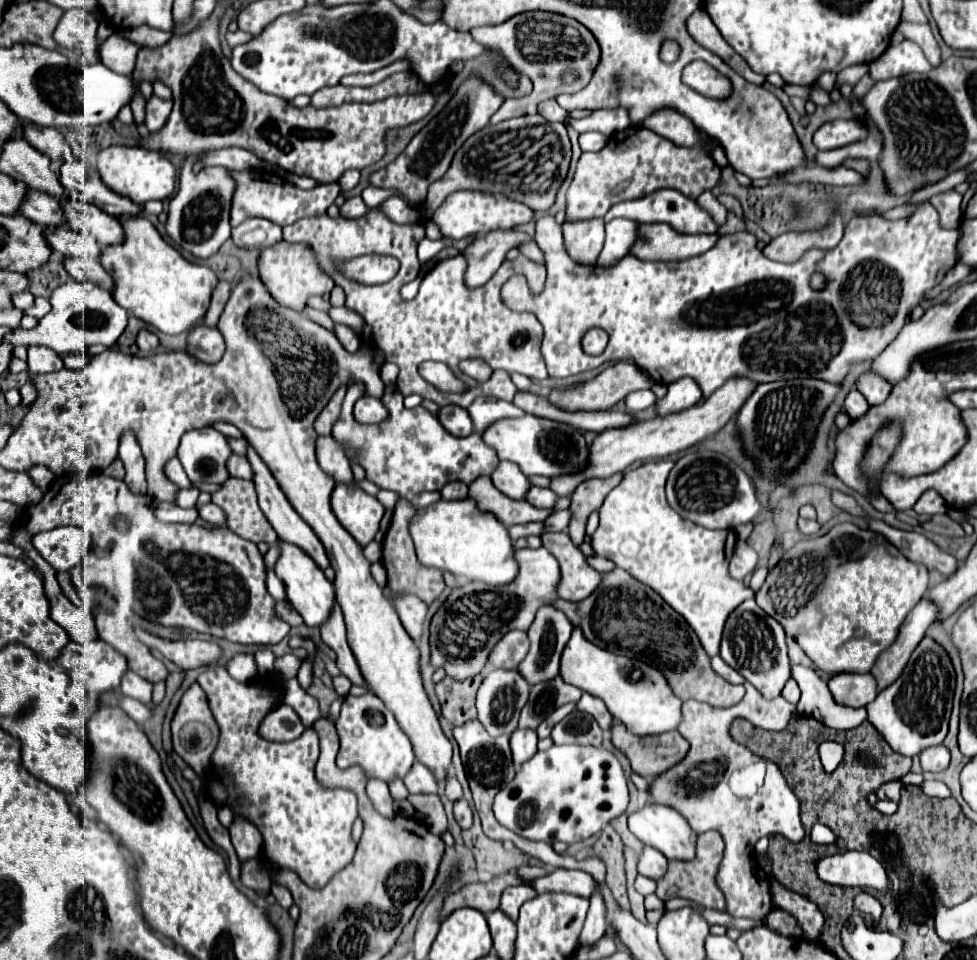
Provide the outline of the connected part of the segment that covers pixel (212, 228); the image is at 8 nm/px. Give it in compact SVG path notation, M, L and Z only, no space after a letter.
M187 156L179 188L169 202L169 216L165 224L167 236L175 242L175 246L191 252L195 258L211 258L221 244L225 242L225 224L229 224L229 208L231 208L231 194L235 190L235 182L231 182L225 168L213 166L205 168L199 174L193 174L195 156Z

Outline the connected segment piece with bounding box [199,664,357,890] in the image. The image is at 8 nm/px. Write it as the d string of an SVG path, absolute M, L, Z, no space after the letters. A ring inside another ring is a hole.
M211 666L199 676L199 686L207 694L209 708L213 712L213 718L219 726L219 744L209 760L209 770L205 776L205 790L207 798L215 806L227 806L231 808L233 816L245 814L249 822L257 826L257 830L263 834L263 858L269 864L275 864L277 868L287 868L295 872L309 888L323 888L335 872L339 872L343 866L351 862L351 856L355 854L355 842L351 840L351 826L357 818L357 798L349 790L325 790L315 778L315 762L319 758L319 736L313 728L307 728L301 738L279 744L269 742L259 736L259 724L263 718L273 710L273 707L281 702L283 694L283 678L277 672L271 672L267 676L261 676L253 682L237 682L229 676L229 672L223 666ZM221 774L227 774L231 778L231 788L223 784ZM213 788L223 794L223 798L217 798Z

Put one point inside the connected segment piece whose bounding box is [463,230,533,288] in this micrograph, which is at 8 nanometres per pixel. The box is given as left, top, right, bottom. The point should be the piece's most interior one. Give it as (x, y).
(484, 255)

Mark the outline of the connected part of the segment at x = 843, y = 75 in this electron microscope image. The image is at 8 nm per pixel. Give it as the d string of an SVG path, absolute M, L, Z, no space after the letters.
M857 64L857 66L851 66L851 68L847 68L847 70L841 70L841 72L837 74L837 88L839 88L843 82L849 82L851 86L855 86L855 84L867 74L867 70L869 70L869 66L865 66L865 64Z

